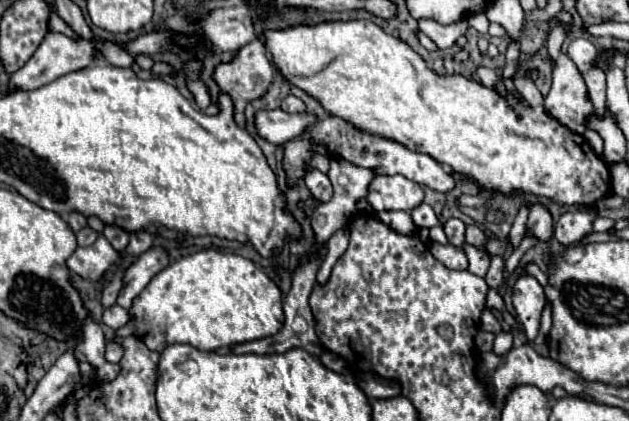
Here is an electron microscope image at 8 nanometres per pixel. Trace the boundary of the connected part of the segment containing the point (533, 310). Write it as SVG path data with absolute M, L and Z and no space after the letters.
M522 274L514 288L512 288L512 306L516 310L518 320L524 326L524 334L528 340L534 340L538 330L540 330L540 316L542 310L546 306L546 298L544 298L544 290L540 286L540 282L530 276L530 274Z

